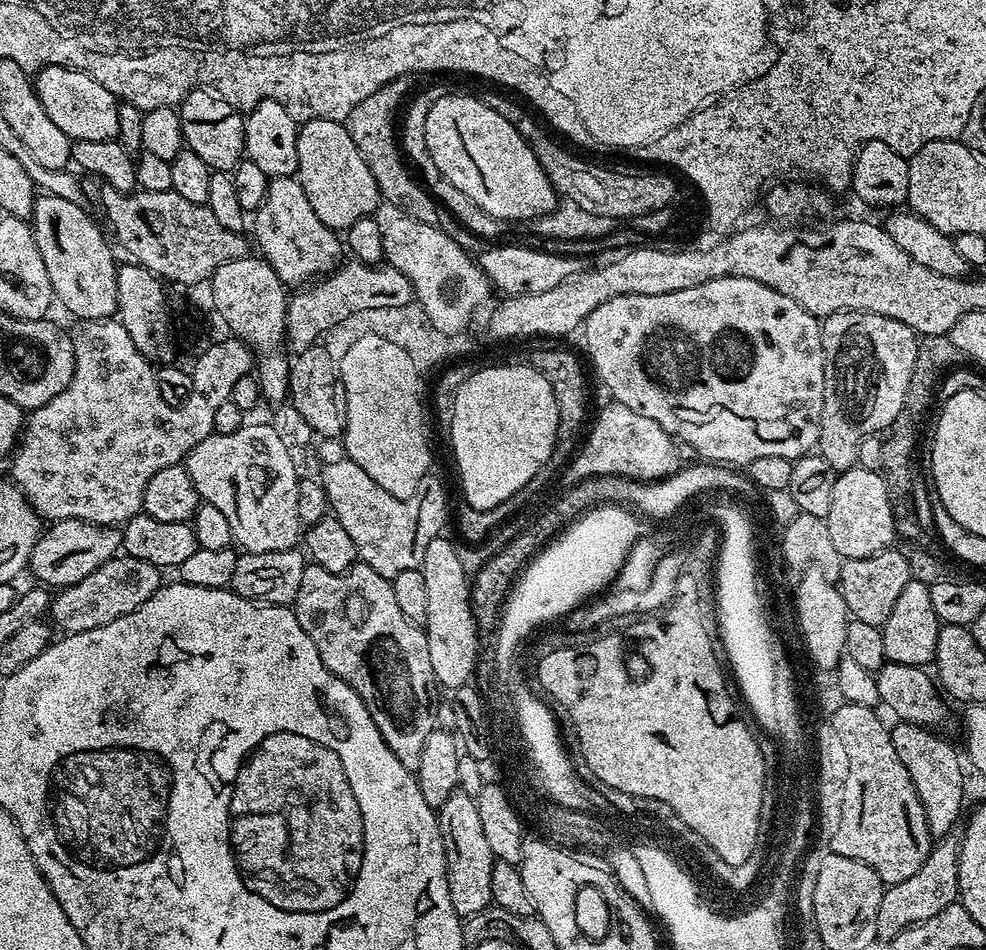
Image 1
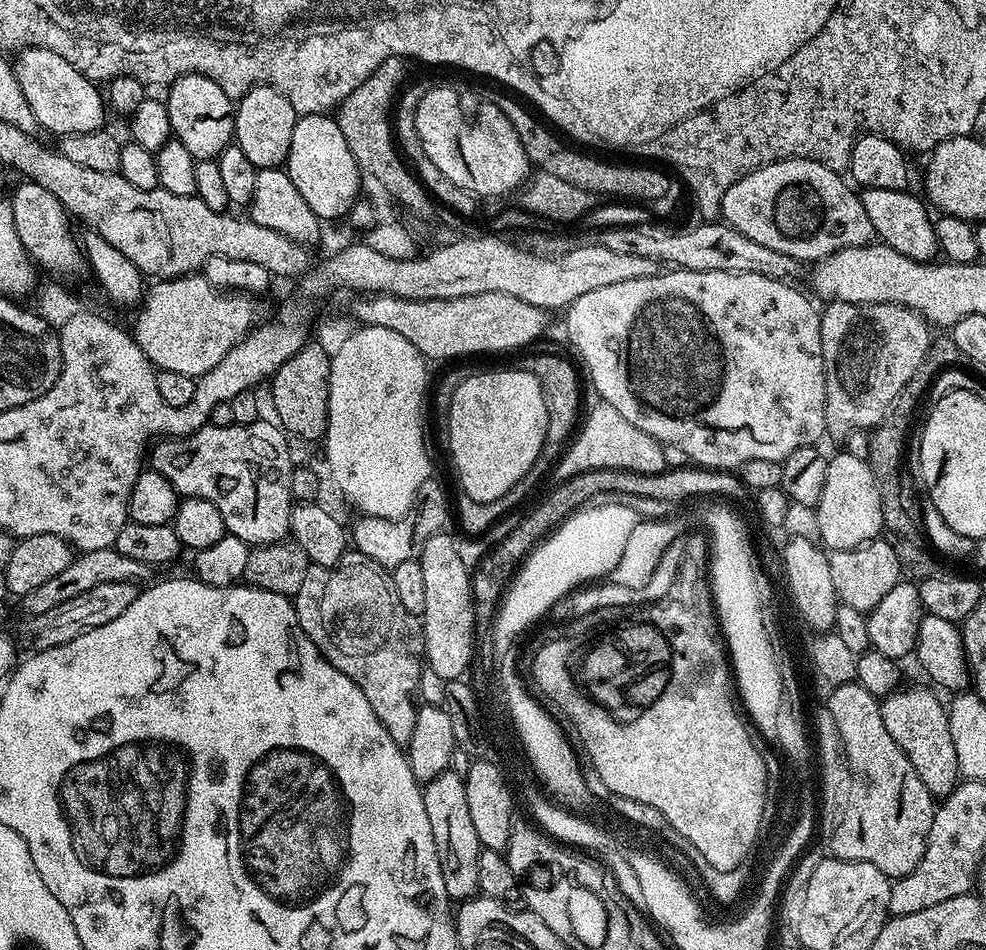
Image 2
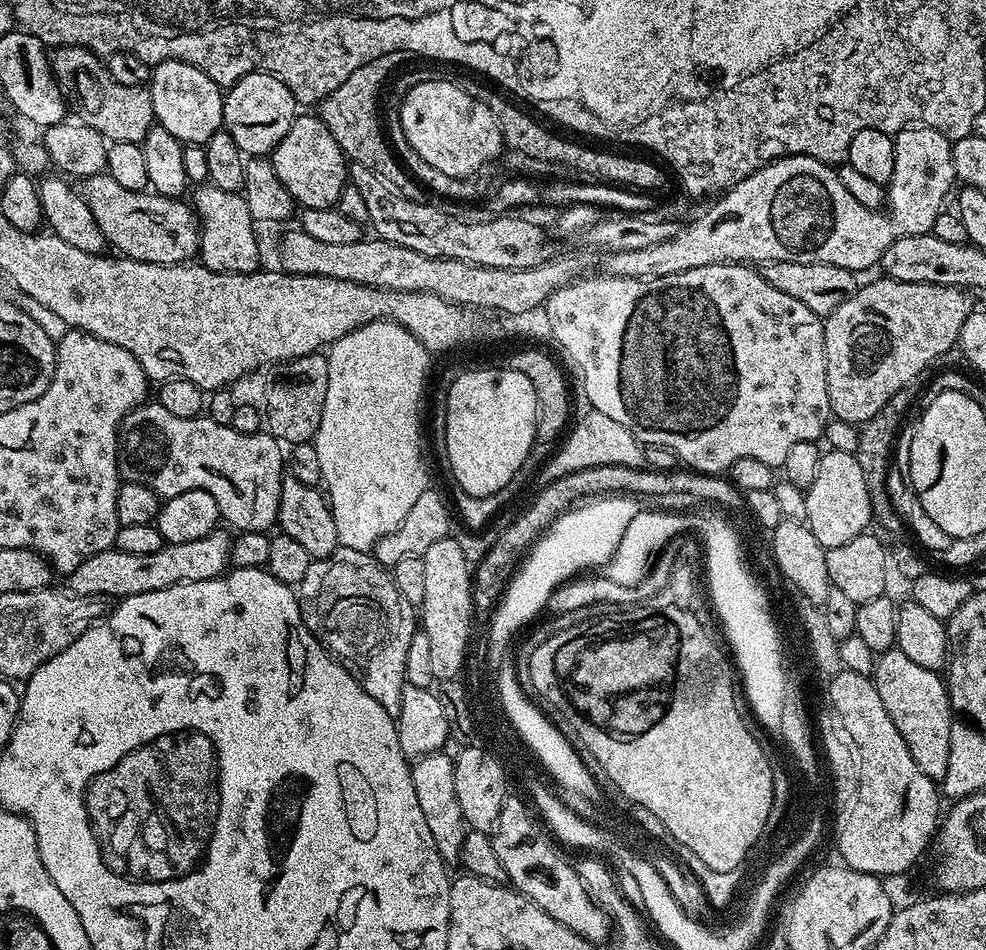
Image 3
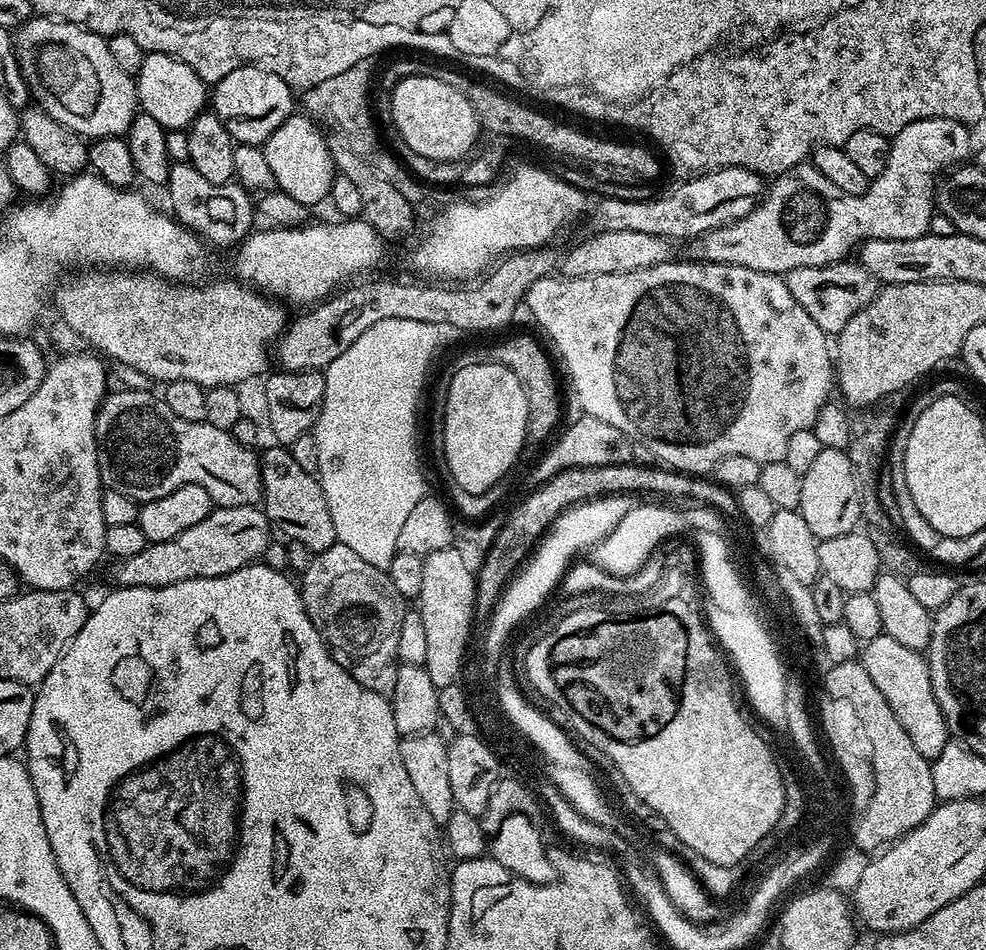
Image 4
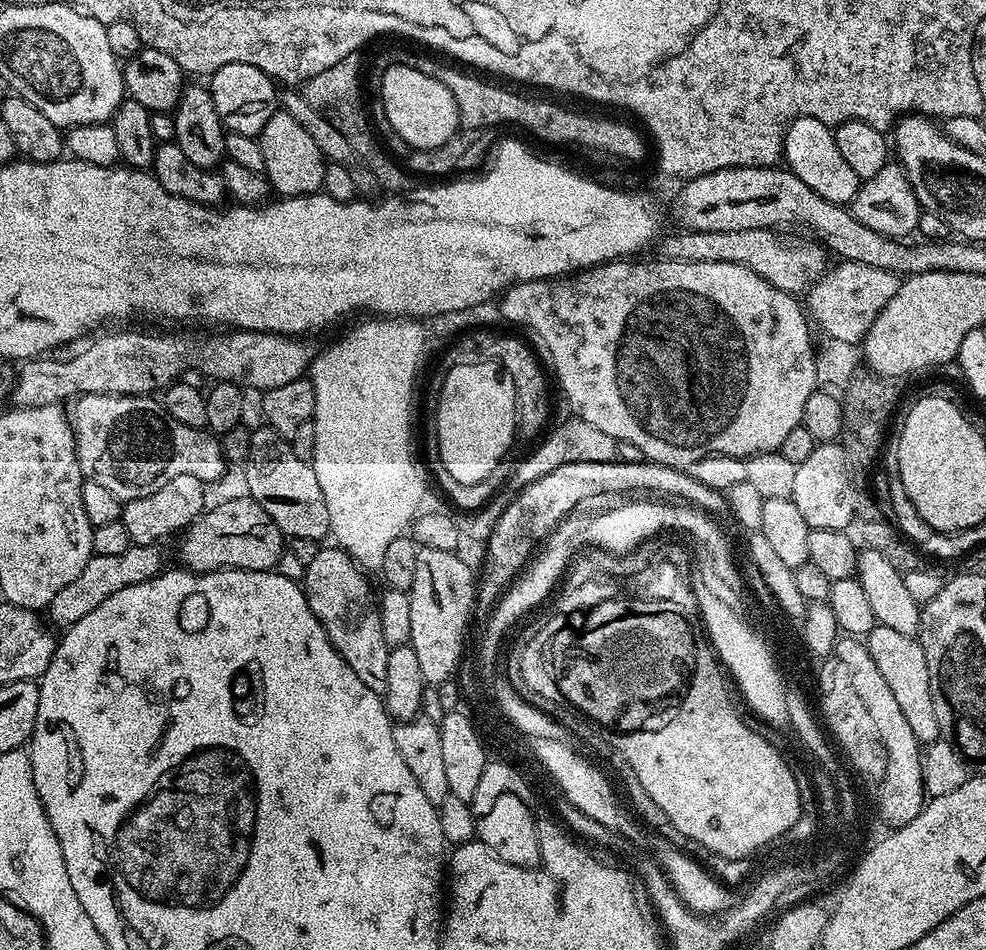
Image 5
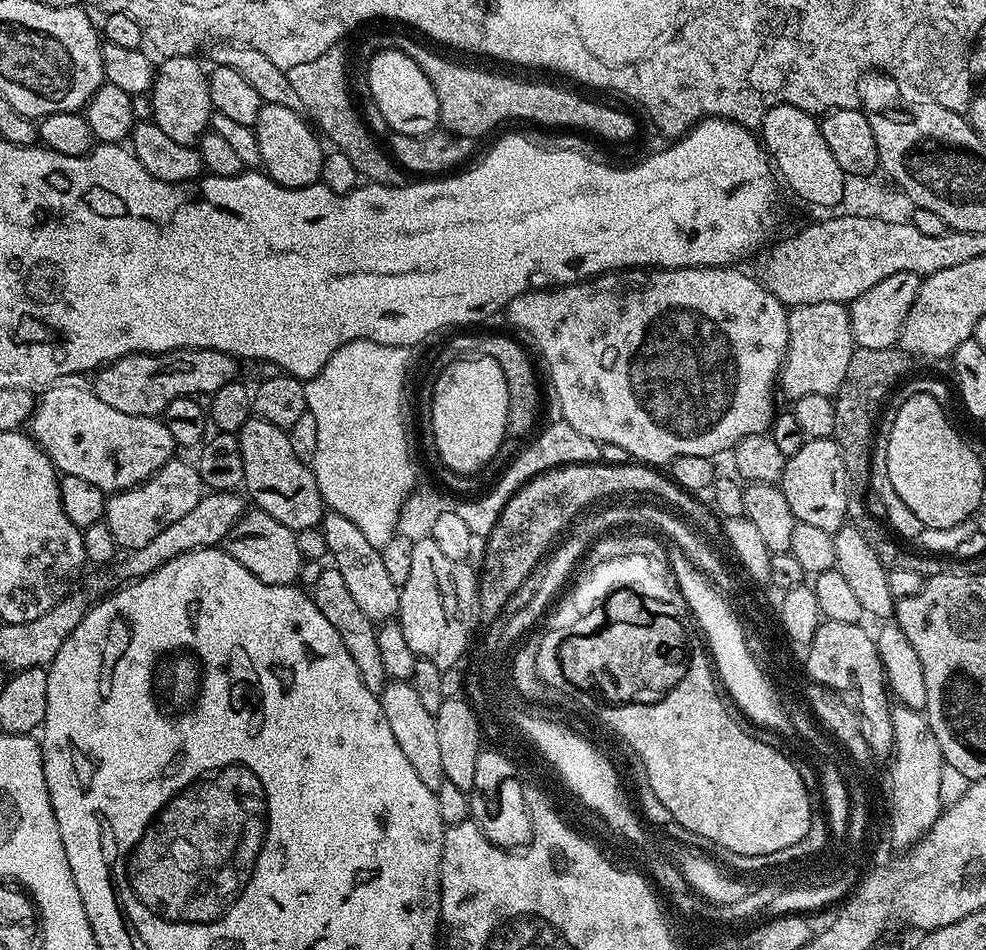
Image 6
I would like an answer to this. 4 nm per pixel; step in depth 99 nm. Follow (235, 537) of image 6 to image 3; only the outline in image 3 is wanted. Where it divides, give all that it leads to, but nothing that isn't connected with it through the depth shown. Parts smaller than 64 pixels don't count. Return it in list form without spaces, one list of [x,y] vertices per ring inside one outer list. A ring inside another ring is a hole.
[[[217,530],[206,534],[206,538],[197,538],[194,542],[178,542],[177,544],[165,544],[162,550],[154,550],[154,554],[126,554],[116,547],[107,548],[82,562],[82,566],[67,573],[67,591],[73,596],[102,596],[105,598],[123,598],[134,594],[150,594],[150,590],[166,590],[170,586],[178,586],[186,582],[206,582],[213,580],[215,576],[224,575],[230,564],[232,546],[234,540],[227,536],[223,530]]]

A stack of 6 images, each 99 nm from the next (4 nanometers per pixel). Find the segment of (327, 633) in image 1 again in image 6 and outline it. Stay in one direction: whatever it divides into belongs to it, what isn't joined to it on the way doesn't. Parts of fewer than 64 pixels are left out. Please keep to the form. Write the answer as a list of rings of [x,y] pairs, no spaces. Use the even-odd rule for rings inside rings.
[[[333,566],[324,567],[322,574],[318,574],[318,578],[310,585],[310,595],[318,610],[322,610],[322,618],[326,618],[326,622],[330,622],[330,626],[338,630],[342,646],[346,646],[350,658],[354,658],[354,666],[358,666],[358,674],[362,674],[362,682],[366,682],[366,690],[377,694],[383,692],[389,678],[382,667],[382,654],[378,651],[377,625],[362,614],[361,607],[354,602],[338,569]]]

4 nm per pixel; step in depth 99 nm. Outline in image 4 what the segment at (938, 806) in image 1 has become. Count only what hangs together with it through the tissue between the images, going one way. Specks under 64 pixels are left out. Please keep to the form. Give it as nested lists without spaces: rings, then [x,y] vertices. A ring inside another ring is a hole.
[[[883,635],[863,645],[858,663],[864,667],[866,674],[870,674],[882,698],[886,698],[886,706],[894,710],[894,718],[902,722],[902,730],[906,730],[910,742],[914,742],[918,754],[930,762],[936,760],[938,754],[946,750],[950,733],[942,706],[938,706],[938,698],[934,698],[934,686],[930,686],[930,670],[925,653],[910,650],[910,646],[902,646],[902,642]]]

